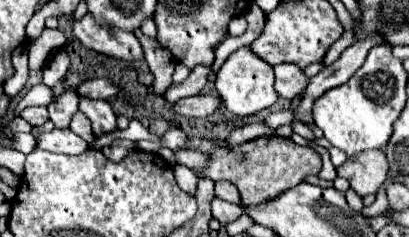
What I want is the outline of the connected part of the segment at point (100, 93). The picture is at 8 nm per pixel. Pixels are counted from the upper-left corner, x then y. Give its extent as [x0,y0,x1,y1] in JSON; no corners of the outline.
[76,79,122,99]

